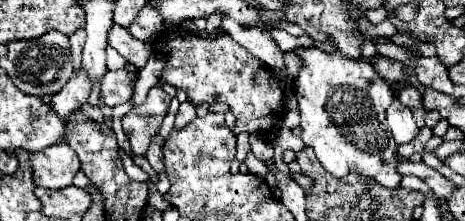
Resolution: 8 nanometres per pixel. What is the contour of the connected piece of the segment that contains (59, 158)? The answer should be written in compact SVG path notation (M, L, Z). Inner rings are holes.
M60 142L54 146L48 146L40 152L34 152L30 156L32 162L32 176L36 186L62 190L72 184L72 178L80 170L80 160L68 144Z

